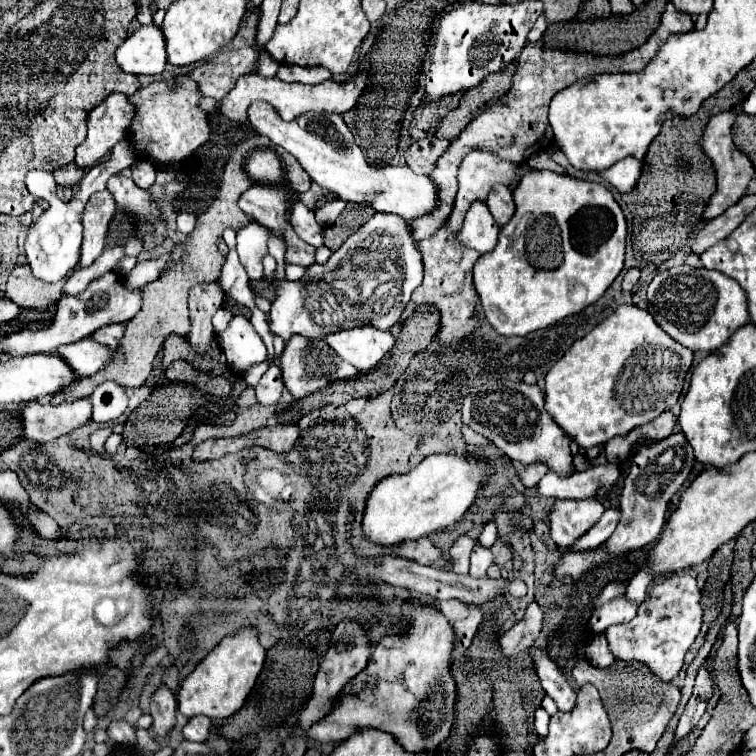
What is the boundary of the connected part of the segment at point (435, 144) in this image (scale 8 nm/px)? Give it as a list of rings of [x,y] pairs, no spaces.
[[[437,136],[413,140],[405,152],[405,164],[417,174],[429,174],[437,166],[437,160],[447,152],[449,144],[451,140]]]

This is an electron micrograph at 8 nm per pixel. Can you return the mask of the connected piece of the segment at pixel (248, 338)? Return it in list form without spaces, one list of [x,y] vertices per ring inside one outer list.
[[[235,316],[227,330],[217,334],[217,340],[227,356],[227,364],[241,374],[247,366],[267,360],[267,346],[255,332],[249,318]]]

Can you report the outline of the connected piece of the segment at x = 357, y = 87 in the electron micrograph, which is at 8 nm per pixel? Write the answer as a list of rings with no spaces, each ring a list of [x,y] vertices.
[[[365,70],[357,72],[347,82],[325,80],[321,84],[289,84],[289,82],[277,80],[277,78],[261,78],[259,74],[249,74],[249,76],[239,76],[235,88],[219,102],[219,112],[225,118],[229,118],[231,122],[245,122],[249,104],[263,100],[263,102],[269,102],[283,120],[293,120],[295,116],[301,116],[305,112],[343,114],[343,112],[349,112],[357,104],[357,100],[365,92],[367,84],[369,84],[369,72],[365,72]]]

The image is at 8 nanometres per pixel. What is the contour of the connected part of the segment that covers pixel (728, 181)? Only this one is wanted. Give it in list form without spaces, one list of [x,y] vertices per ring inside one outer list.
[[[721,112],[717,116],[713,116],[705,128],[705,132],[701,134],[701,148],[703,152],[713,160],[713,166],[715,166],[715,172],[717,172],[717,192],[711,196],[707,208],[705,208],[705,214],[703,214],[703,220],[711,220],[711,218],[717,218],[719,214],[723,214],[729,206],[733,206],[747,190],[747,184],[755,172],[751,160],[735,148],[733,144],[733,138],[731,138],[731,126],[735,122],[737,114],[735,112]]]

